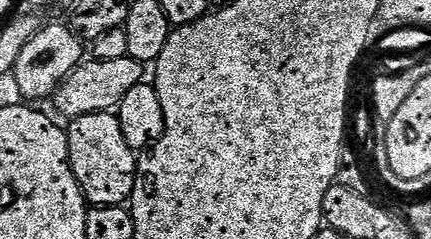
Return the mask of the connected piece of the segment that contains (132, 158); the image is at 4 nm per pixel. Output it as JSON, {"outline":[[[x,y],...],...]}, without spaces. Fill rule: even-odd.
{"outline":[[[91,112],[88,116],[73,119],[69,125],[70,167],[87,203],[91,207],[121,206],[129,203],[139,177],[139,155],[130,147],[128,140],[124,140],[117,113]]]}

